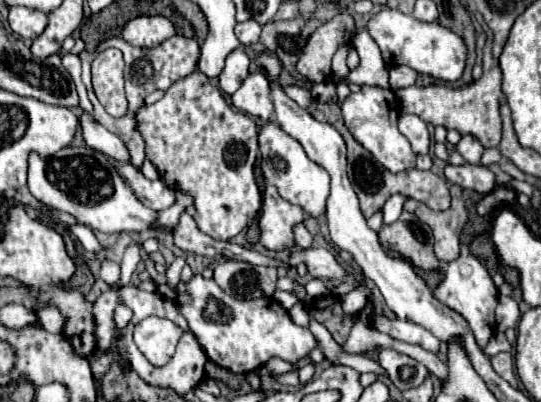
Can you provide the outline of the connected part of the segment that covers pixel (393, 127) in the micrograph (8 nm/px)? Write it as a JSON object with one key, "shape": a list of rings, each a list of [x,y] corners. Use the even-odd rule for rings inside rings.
{"shape":[[[361,86],[359,92],[351,92],[345,102],[341,102],[341,112],[347,130],[351,136],[367,148],[377,162],[381,162],[389,172],[403,172],[409,168],[415,168],[415,152],[411,150],[411,144],[407,138],[397,130],[399,120],[399,102],[391,90],[379,88],[379,86]]]}

